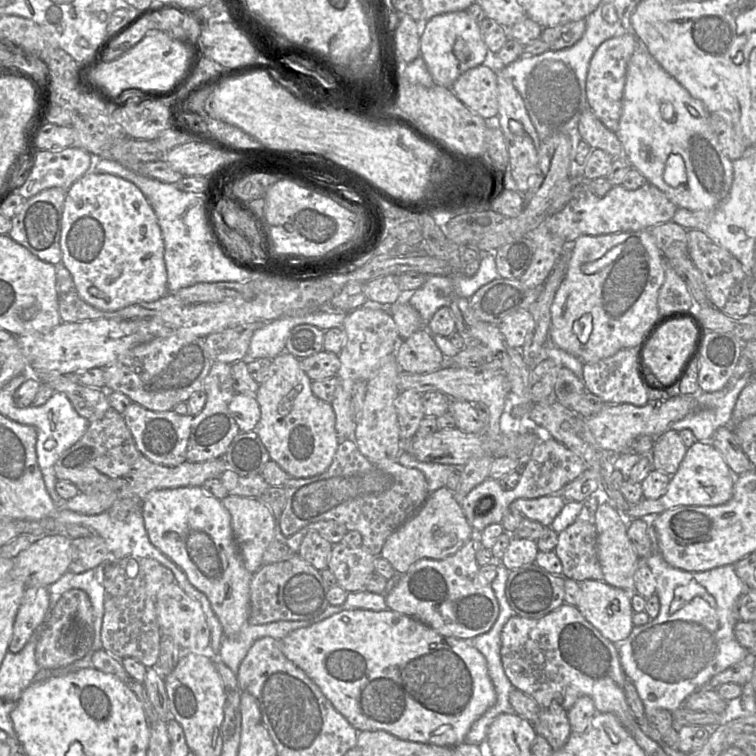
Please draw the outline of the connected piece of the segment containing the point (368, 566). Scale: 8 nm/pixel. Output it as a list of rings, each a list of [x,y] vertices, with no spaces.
[[[343,541],[333,545],[328,561],[337,585],[349,592],[365,590],[368,577],[375,571],[375,556],[366,548],[349,547]]]

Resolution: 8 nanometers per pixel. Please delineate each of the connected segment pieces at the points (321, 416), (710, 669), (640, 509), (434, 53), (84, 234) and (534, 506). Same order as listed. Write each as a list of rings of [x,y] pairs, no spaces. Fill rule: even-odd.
[[[282,352],[272,359],[268,374],[255,394],[261,416],[254,431],[267,449],[270,460],[277,463],[291,478],[310,478],[325,472],[340,443],[331,403],[317,398],[311,390],[311,383],[311,379],[301,368],[300,360],[288,352]]]
[[[648,522],[647,534],[651,541],[651,554],[650,556],[642,561],[646,561],[646,565],[651,569],[655,579],[656,579],[656,595],[659,598],[660,602],[660,611],[656,618],[650,620],[648,623],[641,626],[633,626],[629,636],[618,642],[613,642],[619,644],[618,652],[619,659],[623,671],[628,679],[634,684],[639,697],[641,698],[644,705],[644,712],[649,720],[652,723],[652,718],[655,712],[658,709],[666,709],[670,712],[673,712],[677,708],[681,707],[684,703],[684,700],[693,692],[698,689],[705,687],[709,681],[717,674],[725,671],[727,668],[743,660],[748,653],[748,650],[742,647],[737,641],[734,634],[734,627],[738,622],[737,619],[737,609],[736,602],[739,597],[745,592],[745,590],[750,590],[747,588],[745,583],[737,576],[734,565],[725,565],[717,568],[713,568],[704,572],[687,572],[670,566],[663,558],[661,550],[658,543],[658,536],[655,528],[652,524]]]
[[[696,441],[687,449],[677,472],[671,476],[667,492],[658,499],[642,499],[631,505],[626,519],[650,519],[677,507],[714,507],[727,503],[733,497],[735,475],[721,453],[711,442]]]
[[[466,10],[438,14],[430,18],[424,25],[419,47],[434,84],[446,88],[451,88],[469,69],[490,60],[490,51],[482,38],[479,23]]]
[[[89,171],[66,190],[60,248],[61,263],[73,278],[74,290],[96,309],[117,311],[168,293],[158,218],[142,191],[126,179]]]
[[[561,494],[539,497],[536,499],[517,499],[512,506],[530,520],[549,527],[561,512],[566,501]]]

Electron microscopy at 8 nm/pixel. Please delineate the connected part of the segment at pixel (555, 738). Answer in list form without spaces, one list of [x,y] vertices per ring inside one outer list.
[[[556,701],[551,702],[547,708],[540,708],[532,724],[536,733],[546,738],[554,751],[565,745],[572,732],[567,711]]]

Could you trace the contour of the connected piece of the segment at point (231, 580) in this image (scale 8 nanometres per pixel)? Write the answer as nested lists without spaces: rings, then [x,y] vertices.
[[[201,487],[157,489],[143,498],[141,512],[151,544],[181,569],[188,581],[207,597],[222,625],[224,636],[236,636],[243,625],[248,623],[253,574],[244,566],[233,537],[231,516],[221,500],[209,495]]]

